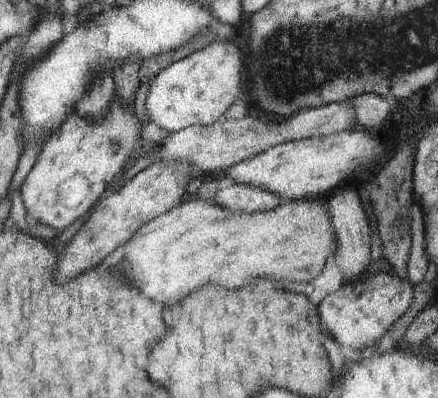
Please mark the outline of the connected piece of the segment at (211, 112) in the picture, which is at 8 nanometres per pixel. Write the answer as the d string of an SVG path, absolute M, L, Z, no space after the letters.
M220 39L162 69L152 77L148 88L145 108L149 121L173 133L187 126L210 126L221 120L228 107L244 94L244 60L234 43Z

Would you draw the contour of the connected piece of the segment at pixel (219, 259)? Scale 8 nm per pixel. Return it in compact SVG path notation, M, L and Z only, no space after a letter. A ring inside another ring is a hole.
M192 197L182 200L178 206L134 232L120 262L122 274L130 278L148 300L162 302L166 306L180 302L190 292L208 284L210 274L212 284L222 288L242 288L254 278L302 284L311 282L322 272L326 260L335 256L338 250L328 207L325 197L282 201L275 209L264 212L232 212L218 206L212 199Z

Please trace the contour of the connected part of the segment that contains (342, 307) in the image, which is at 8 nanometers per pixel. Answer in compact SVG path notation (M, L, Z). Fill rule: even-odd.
M380 272L367 280L364 276L344 284L337 292L325 296L317 310L322 326L340 345L364 349L376 344L412 302L410 282L392 272Z

